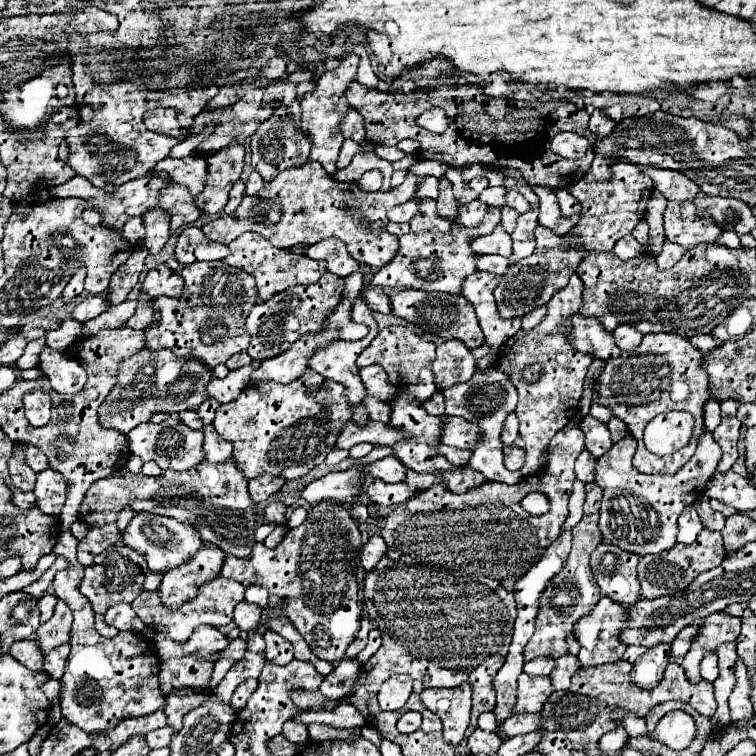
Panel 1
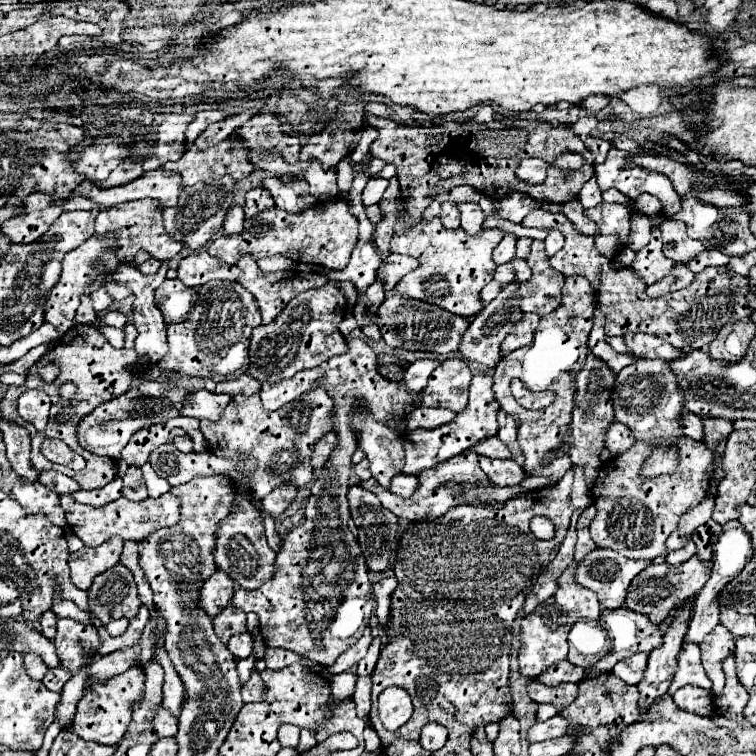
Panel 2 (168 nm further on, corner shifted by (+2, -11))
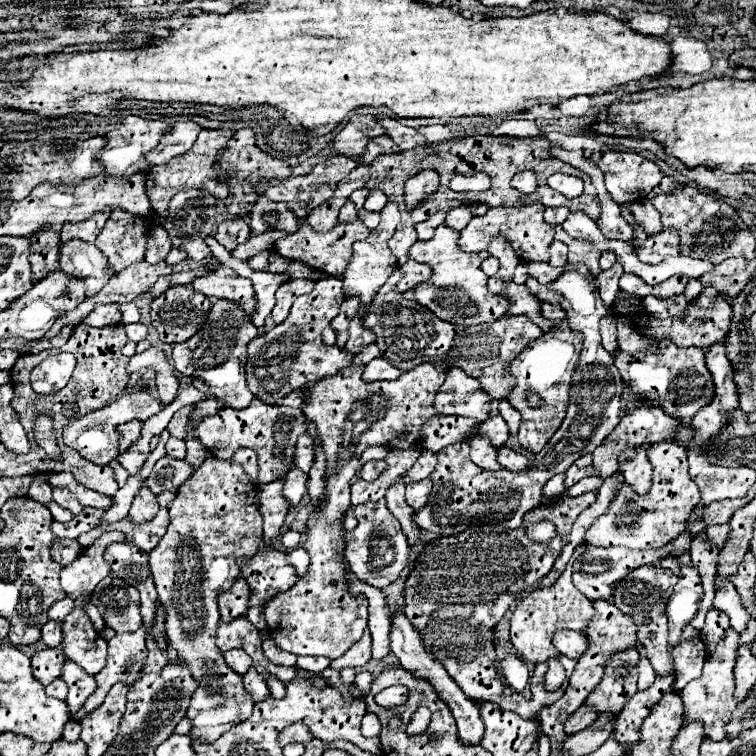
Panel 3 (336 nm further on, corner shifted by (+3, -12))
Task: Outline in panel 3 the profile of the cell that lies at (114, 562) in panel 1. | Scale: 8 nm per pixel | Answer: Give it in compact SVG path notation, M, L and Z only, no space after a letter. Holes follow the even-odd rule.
M103 578L89 600L99 608L105 624L115 632L133 632L143 624L139 592L137 588L127 586L121 578Z

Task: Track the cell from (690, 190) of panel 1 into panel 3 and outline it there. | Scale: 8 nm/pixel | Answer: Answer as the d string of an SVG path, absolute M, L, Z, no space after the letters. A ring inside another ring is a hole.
M607 150L597 162L605 176L605 188L617 204L645 200L664 174L656 163L637 152Z

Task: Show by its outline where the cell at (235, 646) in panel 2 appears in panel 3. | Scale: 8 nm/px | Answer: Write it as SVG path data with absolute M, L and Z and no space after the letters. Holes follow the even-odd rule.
M231 648L229 652L223 652L223 658L225 658L225 662L229 664L229 668L233 668L237 674L245 674L247 670L249 670L249 666L251 666L251 660L249 660L249 656L247 656L247 652L241 652L241 648Z

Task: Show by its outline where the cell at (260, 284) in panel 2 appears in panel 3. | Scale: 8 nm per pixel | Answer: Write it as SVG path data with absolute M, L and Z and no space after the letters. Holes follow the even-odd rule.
M289 280L289 282L281 284L281 286L277 288L277 292L275 292L275 300L277 300L277 302L275 302L275 308L273 308L271 314L265 318L265 326L263 326L263 328L265 328L265 330L271 330L273 326L281 324L281 322L287 318L293 300L295 300L297 296L301 296L301 294L311 292L313 286L315 286L313 280Z

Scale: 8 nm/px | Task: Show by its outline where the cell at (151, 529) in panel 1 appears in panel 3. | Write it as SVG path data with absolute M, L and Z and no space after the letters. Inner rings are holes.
M209 456L193 472L193 476L177 490L177 496L169 506L177 506L177 514L171 516L171 526L167 528L167 534L149 552L149 566L155 588L159 592L157 604L165 608L165 636L169 640L169 648L175 650L179 660L185 660L185 664L189 664L193 678L197 678L197 692L193 692L187 708L187 718L193 724L189 736L191 740L213 742L223 732L227 732L229 726L245 720L253 710L253 700L243 688L243 678L237 676L237 672L233 672L225 664L221 650L215 646L215 634L219 624L217 594L231 588L231 584L239 578L239 562L245 560L247 556L253 556L253 552L257 552L259 544L263 542L259 494L257 494L257 486L251 484L251 480L247 478L245 470L239 464ZM217 558L223 558L223 572L211 570Z

